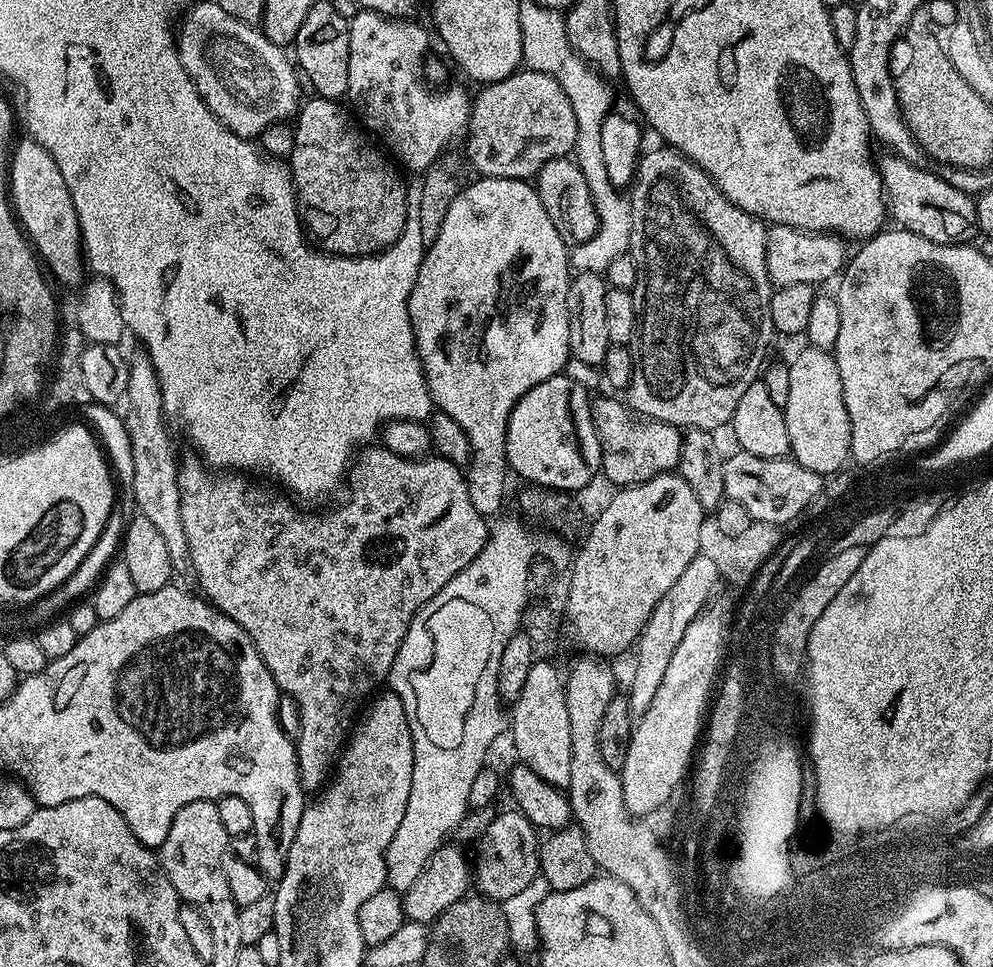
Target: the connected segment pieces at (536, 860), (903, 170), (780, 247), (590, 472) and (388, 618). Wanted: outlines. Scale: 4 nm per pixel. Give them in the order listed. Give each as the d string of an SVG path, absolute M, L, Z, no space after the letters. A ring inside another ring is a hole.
M519 810L497 811L496 817L475 845L474 888L488 900L505 902L520 896L540 876L541 837L530 818Z
M895 154L879 157L880 181L884 183L886 208L905 232L913 232L930 242L955 244L967 241L968 235L977 231L976 200L954 186L942 182L926 168L910 166L908 160Z
M773 224L766 234L768 279L776 288L803 284L820 286L823 280L830 279L832 275L835 277L845 267L844 244L845 241L835 234L803 232L785 224Z
M565 374L538 382L519 400L506 430L509 469L529 485L573 494L601 471L602 452L594 430L589 389Z
M376 446L365 447L351 465L352 504L340 504L329 512L303 512L291 504L293 501L287 495L279 491L271 492L268 488L259 488L248 481L251 479L247 475L217 474L196 454L191 454L192 456L186 457L185 460L183 457L176 473L180 483L182 530L186 532L186 542L190 546L190 562L194 578L200 582L199 591L209 604L213 604L219 612L234 618L234 622L238 622L238 626L242 626L242 630L250 634L262 662L266 662L281 693L296 701L300 715L300 733L295 737L294 743L300 767L300 785L308 794L319 793L329 783L354 717L361 711L365 701L377 691L376 684L383 685L387 681L388 672L391 671L394 658L402 646L402 638L406 638L410 622L418 614L418 610L422 610L422 606L426 606L426 602L430 602L430 598L434 598L434 594L438 594L438 590L442 590L442 586L446 586L446 582L450 582L461 570L473 567L479 561L476 559L479 558L480 551L488 544L489 521L482 514L478 514L478 510L474 510L465 473L457 465L439 458L399 456L383 446L372 447Z

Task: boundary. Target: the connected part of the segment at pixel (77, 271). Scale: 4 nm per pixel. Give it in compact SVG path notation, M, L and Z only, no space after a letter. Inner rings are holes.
M24 138L17 148L15 146L11 149L10 203L15 219L20 221L21 229L38 253L39 259L46 268L48 263L47 271L53 277L56 275L64 284L79 285L85 279L86 261L78 214L74 210L66 178L62 178L62 170L58 170L52 155L37 140Z

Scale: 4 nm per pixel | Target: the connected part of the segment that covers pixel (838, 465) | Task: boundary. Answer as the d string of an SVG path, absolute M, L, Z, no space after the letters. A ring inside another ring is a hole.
M804 346L804 349L802 349L793 360L790 360L788 370L790 376L790 394L783 409L784 417L786 418L786 430L790 434L790 446L792 447L790 453L791 459L798 461L802 466L806 466L806 470L814 470L821 478L831 477L845 467L845 465L843 465L844 463L849 463L852 454L852 447L850 446L850 414L846 414L846 402L842 398L842 378L838 374L835 355L833 355L831 351L822 348Z

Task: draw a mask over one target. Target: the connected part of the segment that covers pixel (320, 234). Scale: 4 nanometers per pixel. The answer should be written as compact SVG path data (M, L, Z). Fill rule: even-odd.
M317 95L311 99L301 103L294 117L292 133L294 146L290 171L292 183L296 185L296 209L300 212L300 223L311 243L329 256L374 256L389 248L402 234L408 217L409 189L404 188L403 178L396 173L397 165L365 135L361 125L353 119L347 107L343 108L340 100L328 100Z

